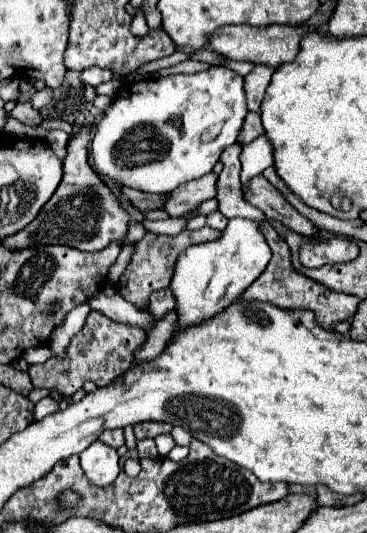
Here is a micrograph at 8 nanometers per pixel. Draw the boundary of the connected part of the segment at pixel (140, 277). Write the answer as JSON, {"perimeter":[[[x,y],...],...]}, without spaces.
{"perimeter":[[[202,227],[198,231],[182,231],[180,235],[154,235],[154,233],[146,233],[134,247],[134,255],[132,255],[132,261],[128,263],[120,283],[118,283],[118,291],[120,295],[134,303],[138,309],[146,309],[148,307],[148,297],[158,291],[158,289],[166,289],[170,285],[170,277],[172,277],[172,269],[174,269],[174,263],[178,259],[178,255],[188,249],[190,245],[194,243],[204,243],[204,241],[212,241],[212,239],[218,239],[222,233],[212,229],[212,227]]]}

